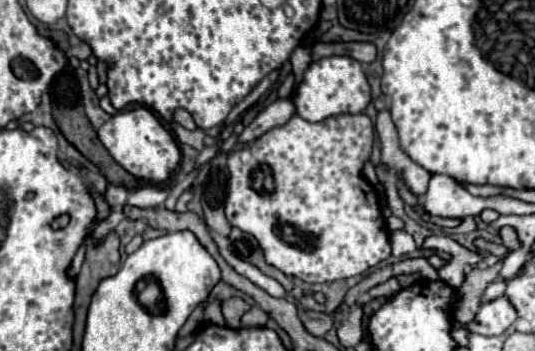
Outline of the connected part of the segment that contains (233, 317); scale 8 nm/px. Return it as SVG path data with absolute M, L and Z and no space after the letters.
M232 297L224 300L221 304L221 311L224 316L226 326L232 329L238 329L241 325L241 318L250 306L239 297Z

